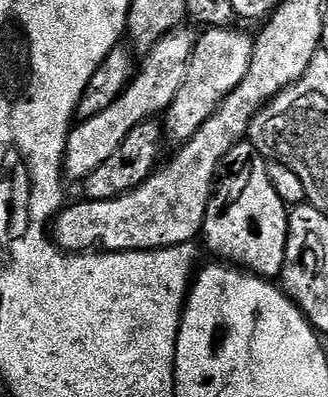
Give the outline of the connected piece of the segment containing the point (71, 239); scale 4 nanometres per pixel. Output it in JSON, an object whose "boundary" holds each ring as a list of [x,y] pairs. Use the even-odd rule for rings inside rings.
{"boundary":[[[240,82],[238,86],[223,100],[222,106],[214,112],[201,126],[201,130],[186,141],[182,148],[165,166],[164,164],[153,173],[144,183],[128,190],[109,200],[82,200],[79,204],[70,204],[64,207],[56,216],[53,226],[53,234],[57,245],[62,250],[72,254],[85,254],[88,252],[145,252],[160,251],[179,244],[192,243],[200,237],[203,222],[210,211],[211,194],[213,184],[217,177],[211,168],[221,168],[224,161],[219,157],[219,152],[230,155],[234,147],[246,136],[250,126],[252,129],[256,117],[251,113],[251,104],[259,100],[262,106],[271,102],[267,97],[269,86],[259,84],[245,84]]]}

